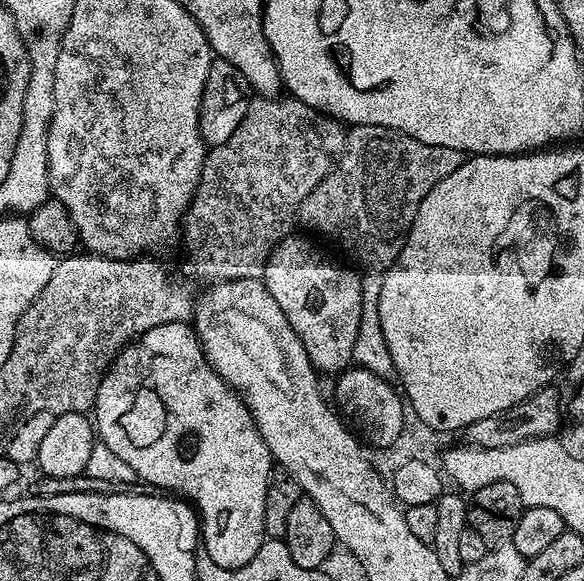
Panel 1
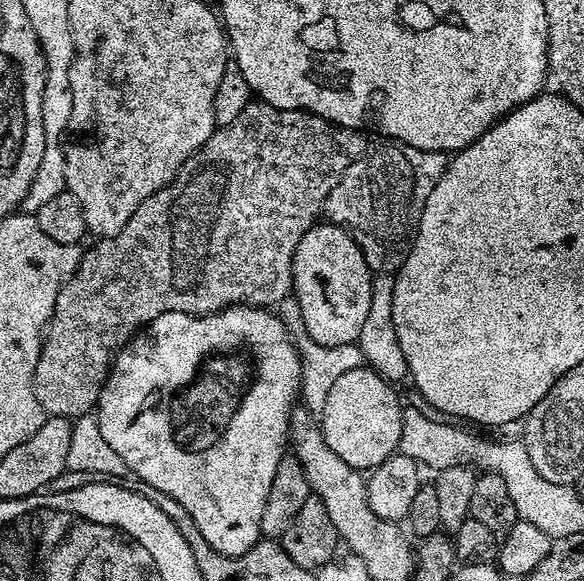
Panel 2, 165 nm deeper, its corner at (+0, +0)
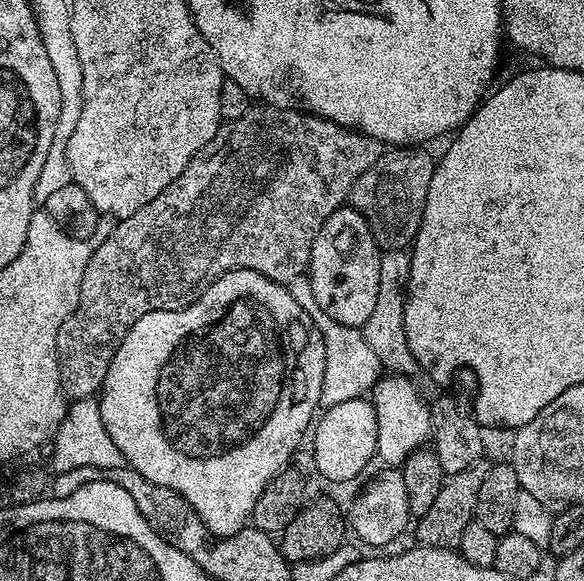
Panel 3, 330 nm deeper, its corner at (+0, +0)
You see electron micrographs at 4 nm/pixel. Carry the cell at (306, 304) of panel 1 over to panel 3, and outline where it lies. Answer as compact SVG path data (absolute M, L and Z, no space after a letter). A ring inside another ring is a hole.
M341 206L322 222L322 230L318 230L318 238L314 238L314 246L310 250L308 272L314 286L314 298L318 298L318 306L334 318L334 322L342 322L351 328L363 329L366 318L374 311L378 299L378 278L380 277L380 257L382 249L376 245L374 234L366 222L366 218L357 208Z

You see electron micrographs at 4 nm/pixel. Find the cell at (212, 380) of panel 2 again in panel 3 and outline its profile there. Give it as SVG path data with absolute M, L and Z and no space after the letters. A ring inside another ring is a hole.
M230 270L226 274L222 274L222 278L215 280L190 307L179 308L178 310L162 310L159 308L156 312L142 314L142 318L138 318L138 322L134 322L134 326L130 326L130 334L126 334L126 338L122 338L122 346L118 346L118 354L114 354L114 362L110 362L110 370L106 370L106 378L104 379L104 385L100 387L98 399L102 410L102 422L106 422L106 431L109 432L110 438L114 438L114 446L118 446L118 450L122 450L125 465L134 469L138 474L142 474L142 478L150 478L150 482L154 482L158 486L166 486L170 490L182 494L182 498L186 498L186 502L190 502L190 506L194 506L198 518L202 518L202 522L206 525L208 531L212 533L213 537L219 538L222 536L233 536L236 532L240 532L246 527L251 521L254 505L257 504L262 490L266 490L266 486L270 481L284 469L289 460L292 459L292 455L303 445L300 443L304 440L304 431L307 433L313 427L314 417L321 407L322 378L325 374L326 346L322 342L322 334L318 334L314 322L310 322L310 314L306 314L306 310L302 310L302 306L298 306L298 302L294 302L294 298L288 292L287 287L274 282L270 278L266 278L262 274L258 274L254 270Z

